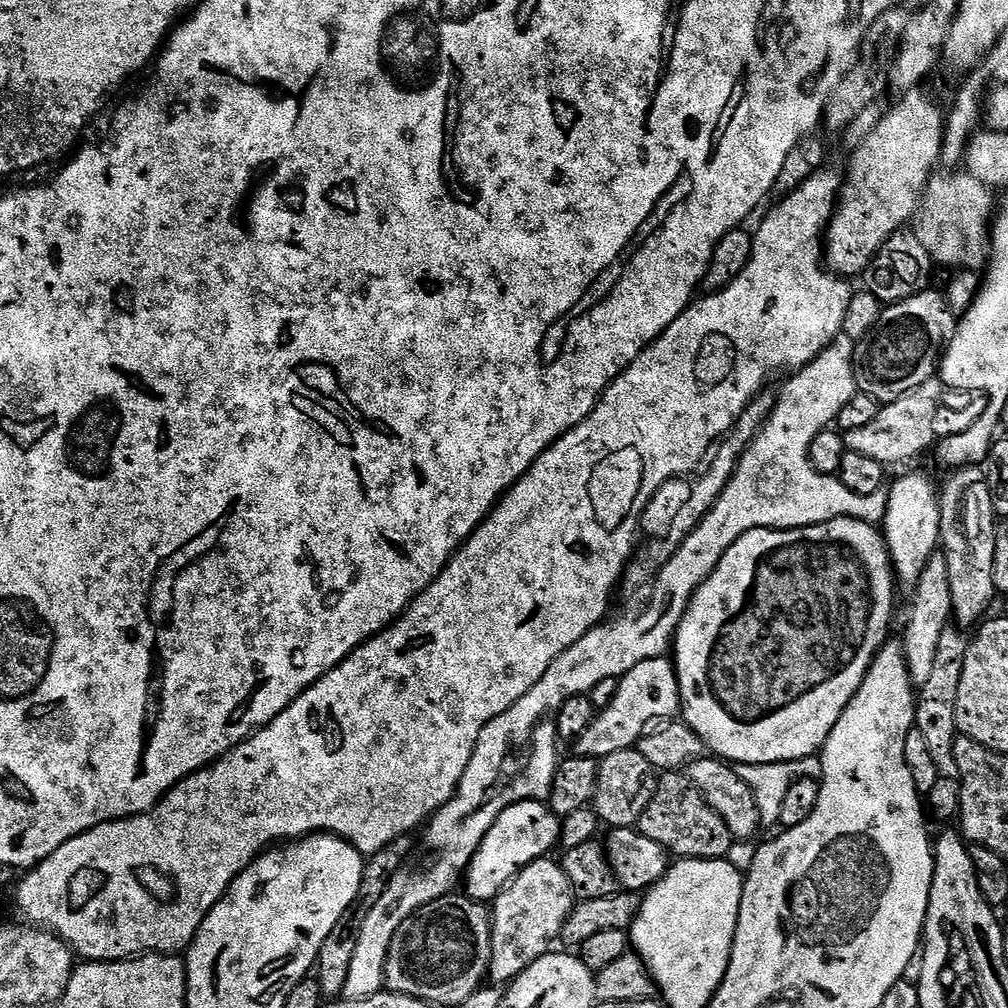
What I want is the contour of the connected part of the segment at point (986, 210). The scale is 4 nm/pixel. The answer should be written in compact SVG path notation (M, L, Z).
M940 170L928 179L910 228L918 242L926 246L926 254L930 254L933 265L980 272L987 269L992 250L990 225L994 219L994 192L966 170L959 171Z

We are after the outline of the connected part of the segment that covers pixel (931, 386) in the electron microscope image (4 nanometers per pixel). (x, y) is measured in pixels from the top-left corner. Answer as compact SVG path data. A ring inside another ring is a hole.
M936 378L922 382L922 386L914 390L906 390L906 394L896 400L887 401L874 422L843 433L845 449L854 454L867 454L874 458L874 462L882 462L885 466L900 464L903 460L922 455L932 443L932 447L937 443L936 415L940 412L940 399L944 395L946 389Z

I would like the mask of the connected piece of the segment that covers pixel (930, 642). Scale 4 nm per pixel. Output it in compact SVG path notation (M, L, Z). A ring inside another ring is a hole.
M937 554L930 558L922 578L914 586L916 597L912 600L912 614L908 618L908 637L902 640L904 657L912 675L913 685L919 686L930 678L934 667L934 654L938 654L938 642L952 620L952 599L950 598L950 574L946 558Z

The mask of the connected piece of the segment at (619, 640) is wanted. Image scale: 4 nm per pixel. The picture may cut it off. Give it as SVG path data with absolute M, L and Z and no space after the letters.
M842 334L833 344L826 346L826 350L818 354L818 358L814 358L799 369L793 375L796 377L778 392L776 405L772 407L768 421L764 423L756 439L744 449L744 455L740 457L740 463L736 466L736 473L724 487L724 492L716 499L716 505L701 518L700 525L692 529L691 534L676 546L675 554L660 567L651 585L652 593L649 594L648 601L644 605L632 604L621 616L613 615L607 622L597 624L581 640L574 642L570 650L554 658L550 670L546 670L546 674L542 674L542 678L538 678L538 682L534 682L534 686L530 686L530 690L526 690L526 694L522 694L522 698L518 698L518 702L514 702L510 710L486 722L482 734L478 734L474 754L470 754L470 766L466 766L466 774L462 774L456 792L427 821L428 848L436 852L436 857L418 872L412 872L409 876L401 874L394 877L388 883L388 889L384 891L382 898L378 898L377 905L370 910L369 917L362 926L362 933L359 934L357 952L349 969L349 977L346 978L346 986L343 987L343 999L361 1000L372 997L383 989L385 958L388 956L390 942L393 941L398 927L422 906L449 895L455 889L452 887L461 883L464 873L468 870L468 863L474 858L482 838L490 830L490 826L494 826L498 814L502 814L506 806L514 806L527 800L547 801L558 763L558 755L556 756L558 710L562 710L562 706L570 698L588 695L594 690L594 686L598 686L598 682L604 681L605 678L619 680L627 672L634 670L638 662L668 656L676 638L676 627L682 622L688 604L692 601L692 595L700 589L702 582L706 582L706 578L710 578L722 554L726 554L726 550L730 550L730 546L734 546L734 542L738 542L742 534L755 528L777 530L809 528L843 516L874 525L879 525L883 521L888 509L887 491L881 490L869 496L854 494L854 490L846 490L844 483L836 476L827 476L814 470L810 462L810 446L814 438L818 438L820 432L835 425L842 406L846 406L846 402L850 402L850 398L854 398L858 391L856 372L852 369L856 346L857 341Z

